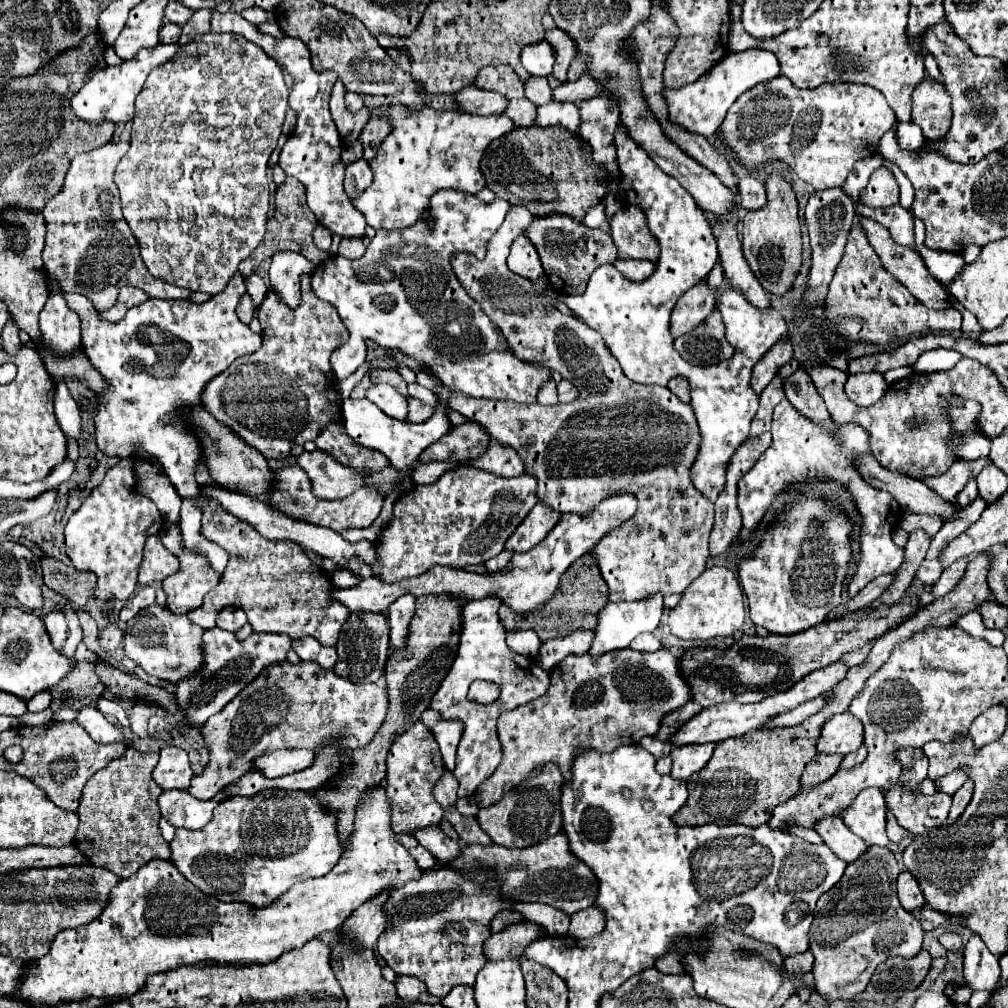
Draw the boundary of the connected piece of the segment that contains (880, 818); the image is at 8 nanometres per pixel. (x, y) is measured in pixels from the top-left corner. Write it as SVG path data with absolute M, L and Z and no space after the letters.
M869 787L861 791L843 811L843 819L845 825L867 845L889 845L885 835L885 797L881 789Z

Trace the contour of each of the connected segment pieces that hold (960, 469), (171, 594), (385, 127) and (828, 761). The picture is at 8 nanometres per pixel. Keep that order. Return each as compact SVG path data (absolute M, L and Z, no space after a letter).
M979 459L975 463L965 463L965 461L955 461L945 473L941 475L935 475L935 477L925 477L923 483L927 487L931 487L937 495L941 495L945 501L955 501L955 495L965 487L967 479L971 475L977 475L983 465L987 463L989 459Z
M183 547L177 555L180 561L179 573L163 580L162 588L167 593L167 607L175 615L187 615L189 611L201 607L205 593L209 593L219 577L209 563L205 563L205 555L197 551L189 551Z
M371 117L369 119L369 123L365 125L365 129L361 131L361 141L363 141L363 157L367 159L367 161L371 161L373 157L375 157L375 153L377 153L377 145L389 135L389 131L391 131L391 125L385 121L385 119L377 119L377 117Z
M817 753L815 759L811 763L807 763L801 783L803 785L819 785L823 781L827 781L831 775L835 775L835 771L841 765L841 755L827 755L827 753Z

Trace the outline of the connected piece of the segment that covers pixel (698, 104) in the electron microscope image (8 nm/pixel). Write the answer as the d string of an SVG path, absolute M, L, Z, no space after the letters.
M747 49L741 53L729 53L723 61L719 61L709 75L697 79L695 83L689 83L679 89L667 89L665 87L665 103L669 105L669 121L685 127L689 133L697 133L703 137L713 137L719 125L725 119L727 109L733 105L733 101L747 89L751 89L757 83L771 81L779 77L779 63L777 57L771 51L763 49Z

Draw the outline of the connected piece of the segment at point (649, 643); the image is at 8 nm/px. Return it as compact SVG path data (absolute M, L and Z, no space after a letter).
M641 633L629 647L635 651L657 651L657 647L661 647L661 641L653 633Z

